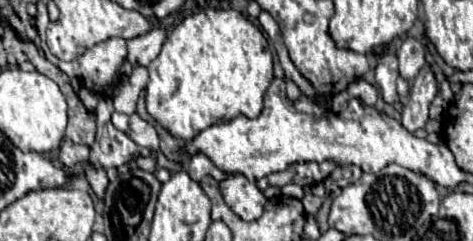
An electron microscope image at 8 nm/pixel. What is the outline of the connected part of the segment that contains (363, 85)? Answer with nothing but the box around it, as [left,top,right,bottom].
[347,79,377,105]

